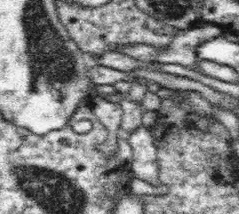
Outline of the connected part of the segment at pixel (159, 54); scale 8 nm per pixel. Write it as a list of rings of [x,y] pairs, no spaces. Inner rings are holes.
[[[201,20],[194,27],[176,32],[165,46],[135,44],[117,48],[113,52],[127,54],[141,62],[176,63],[182,69],[199,61],[197,49],[202,41],[221,36],[222,32],[220,25]]]

